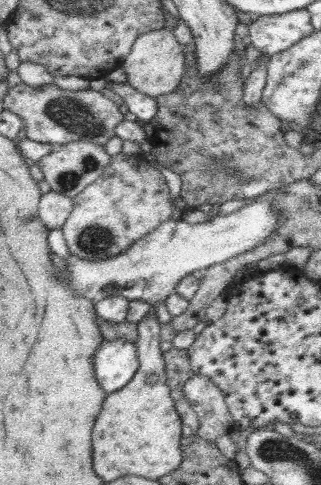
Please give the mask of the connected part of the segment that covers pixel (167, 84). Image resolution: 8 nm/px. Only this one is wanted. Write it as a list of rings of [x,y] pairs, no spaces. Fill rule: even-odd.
[[[171,24],[158,30],[139,35],[133,42],[129,55],[125,57],[121,68],[125,72],[127,82],[135,90],[157,98],[158,95],[175,91],[185,73],[185,56],[183,46],[176,40]]]

